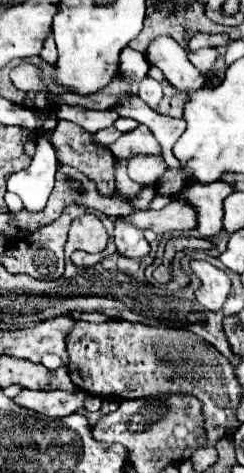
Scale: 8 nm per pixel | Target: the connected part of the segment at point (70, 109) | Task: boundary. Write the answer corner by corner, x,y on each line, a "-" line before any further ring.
66,106
62,108
62,120
70,120
78,126
82,126
88,132
98,132
102,128
112,126
112,122
118,118
114,110
88,110
82,106

